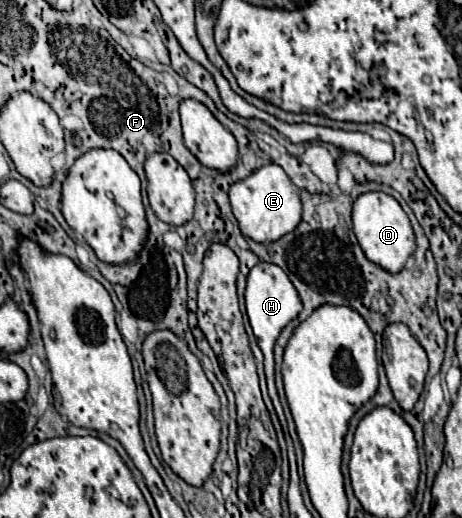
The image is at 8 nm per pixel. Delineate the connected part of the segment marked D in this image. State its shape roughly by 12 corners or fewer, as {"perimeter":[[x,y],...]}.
{"perimeter":[[369,191],[353,205],[365,257],[403,271],[417,247],[407,213]]}

